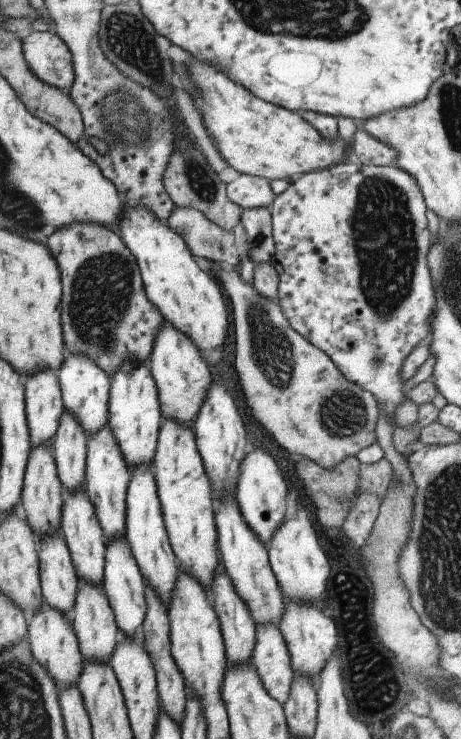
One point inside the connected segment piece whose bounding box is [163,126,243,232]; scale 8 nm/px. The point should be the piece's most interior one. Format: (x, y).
(190, 181)

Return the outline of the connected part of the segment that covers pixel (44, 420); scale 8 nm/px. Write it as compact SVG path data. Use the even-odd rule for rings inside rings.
M40 370L23 381L30 446L48 446L56 436L65 411L58 377L50 370Z

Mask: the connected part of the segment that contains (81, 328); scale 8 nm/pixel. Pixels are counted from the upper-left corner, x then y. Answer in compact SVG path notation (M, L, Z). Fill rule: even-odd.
M76 222L62 226L48 240L48 250L60 270L62 285L61 323L65 348L72 356L88 356L110 378L118 372L122 362L150 362L154 336L162 328L163 318L156 306L146 298L144 283L134 255L119 237L106 226L92 222Z

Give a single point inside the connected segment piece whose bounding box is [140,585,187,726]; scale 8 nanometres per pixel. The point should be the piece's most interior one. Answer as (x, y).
(155, 631)

